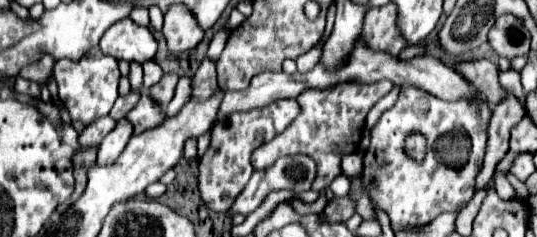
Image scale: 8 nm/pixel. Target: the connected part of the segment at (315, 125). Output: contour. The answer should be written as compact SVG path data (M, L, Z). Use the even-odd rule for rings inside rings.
M379 80L373 84L341 82L325 90L307 88L305 92L301 92L301 96L297 96L301 116L297 116L297 120L293 120L293 124L289 124L289 128L285 128L281 136L275 136L275 140L263 144L253 152L253 166L257 170L263 170L271 166L279 156L309 154L317 162L317 178L313 182L313 190L321 192L331 184L335 176L341 174L341 158L357 150L367 112L377 104L377 100L389 94L391 88L393 84L389 84L389 80Z

